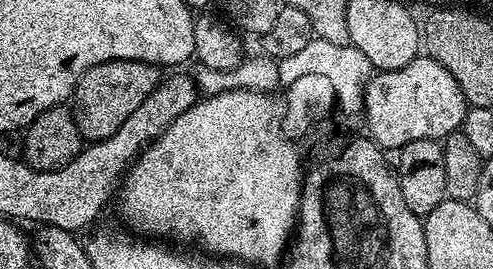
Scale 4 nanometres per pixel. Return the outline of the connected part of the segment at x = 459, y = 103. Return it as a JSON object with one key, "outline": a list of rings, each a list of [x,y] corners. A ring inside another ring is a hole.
{"outline":[[[430,55],[414,57],[405,67],[389,69],[371,78],[363,94],[363,108],[367,117],[367,129],[372,141],[384,151],[398,151],[413,139],[446,139],[463,128],[463,120],[468,111],[468,103],[457,79],[445,71],[445,67]]]}

